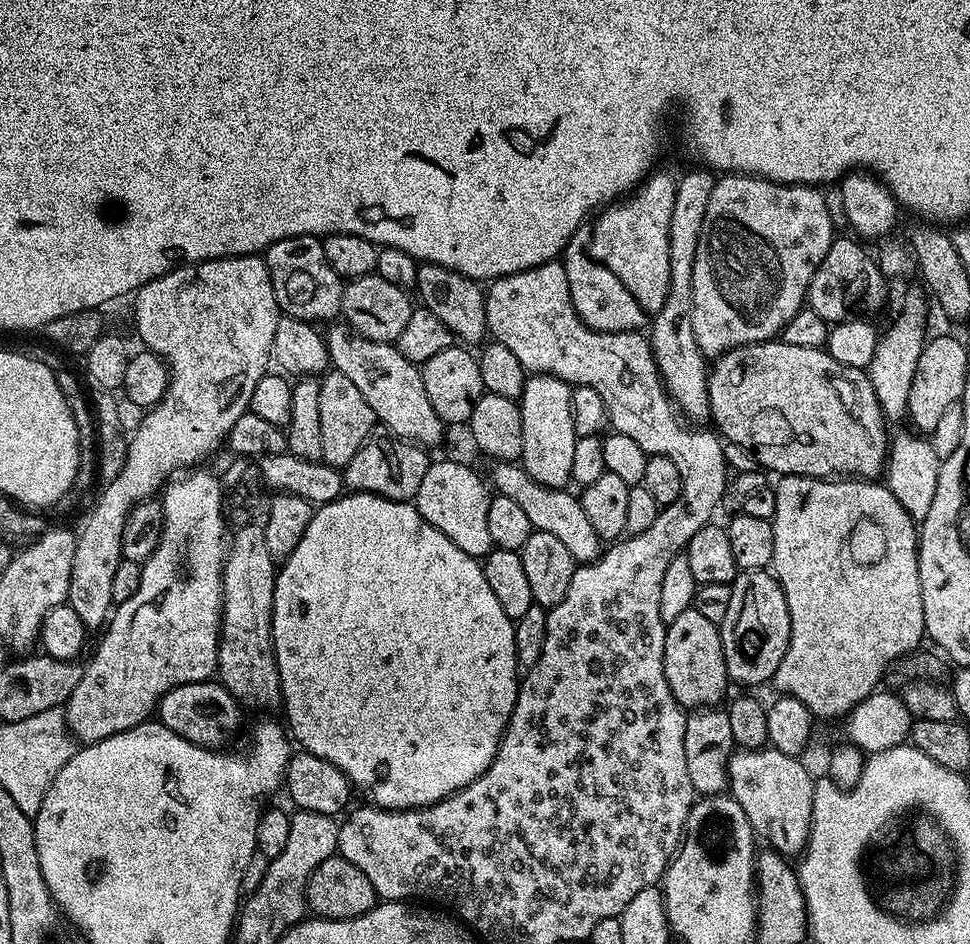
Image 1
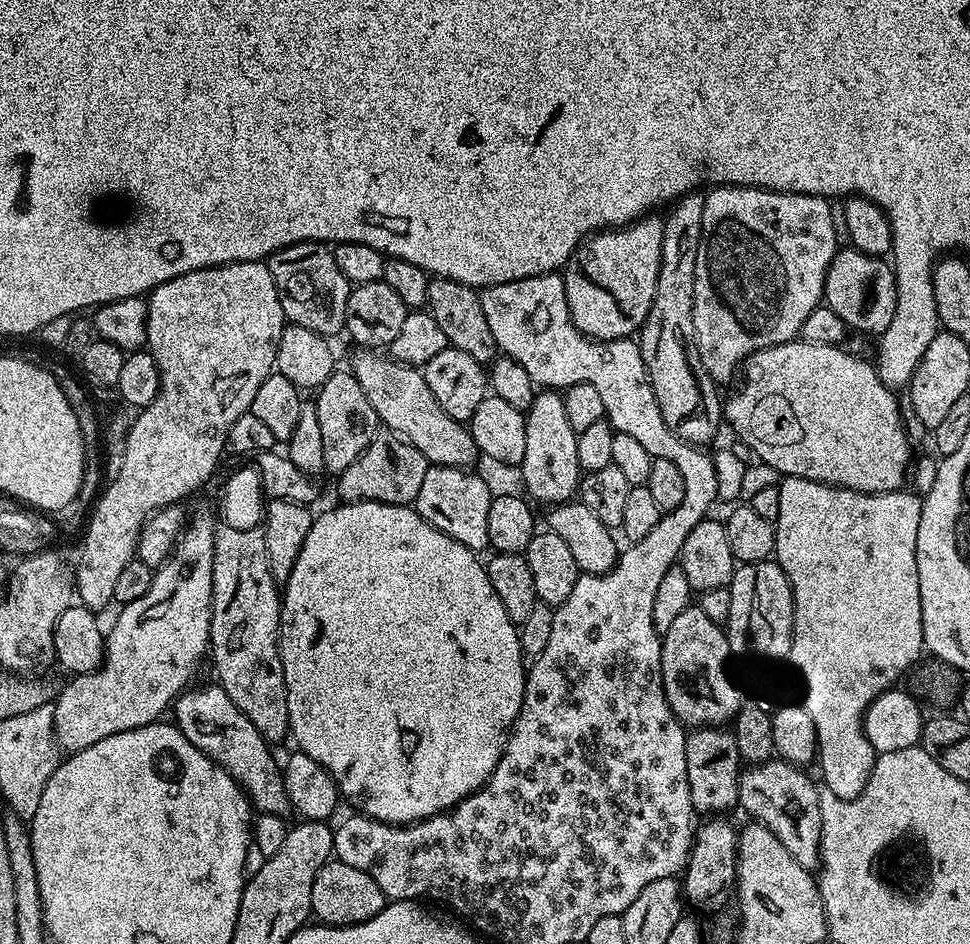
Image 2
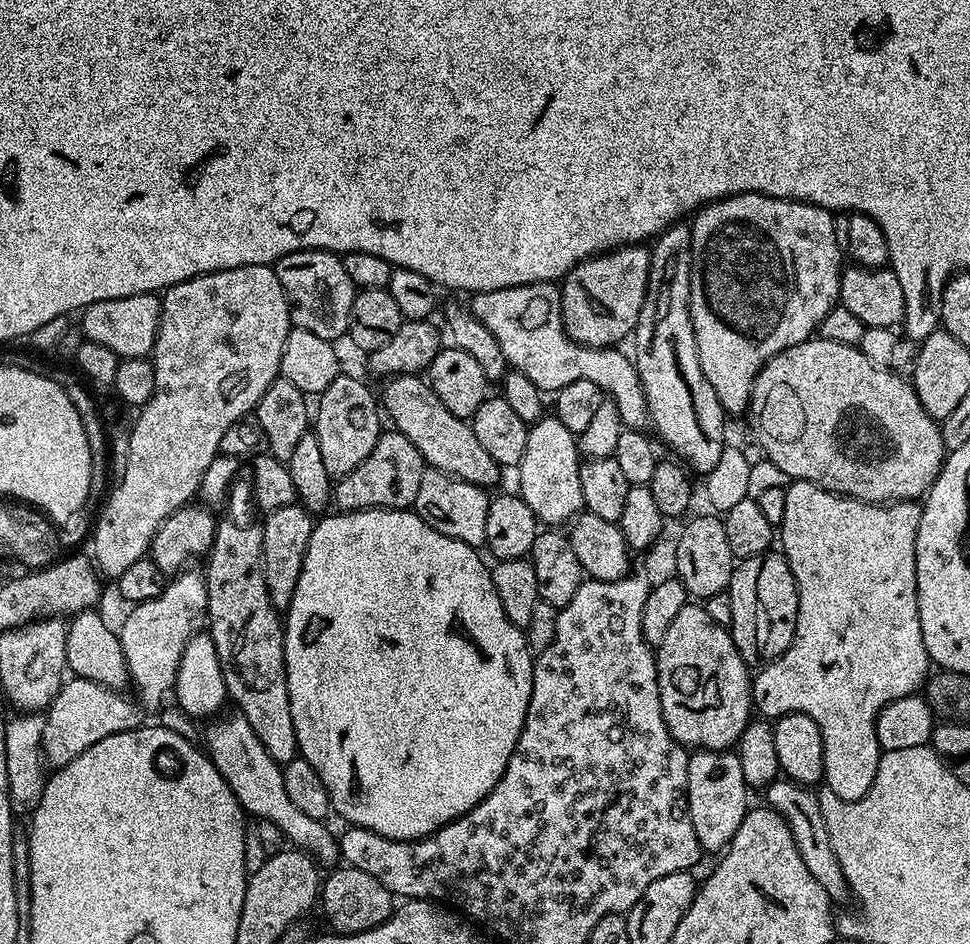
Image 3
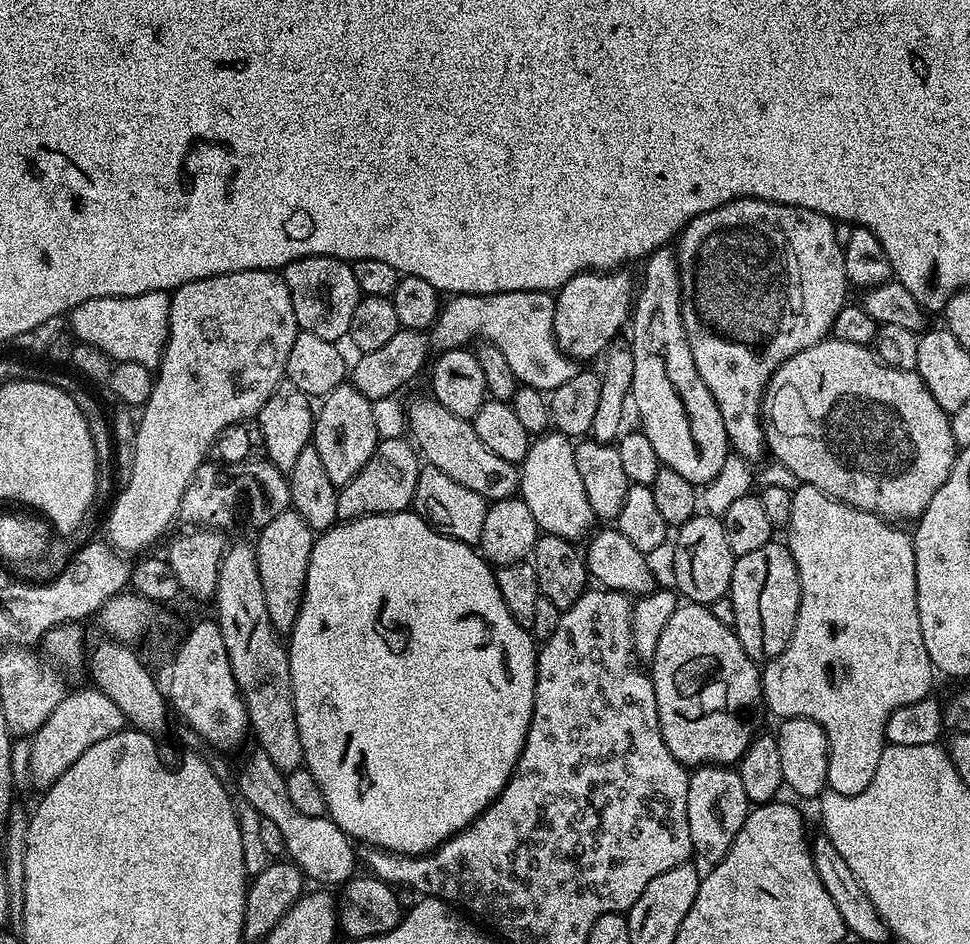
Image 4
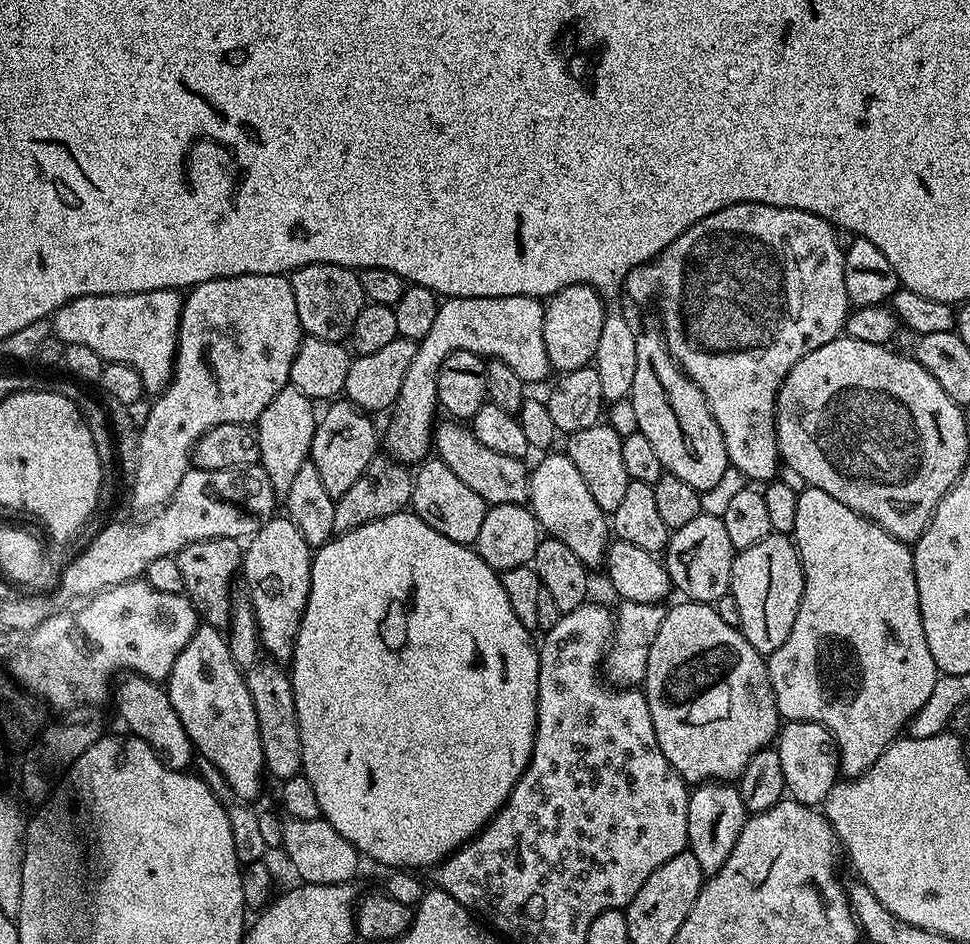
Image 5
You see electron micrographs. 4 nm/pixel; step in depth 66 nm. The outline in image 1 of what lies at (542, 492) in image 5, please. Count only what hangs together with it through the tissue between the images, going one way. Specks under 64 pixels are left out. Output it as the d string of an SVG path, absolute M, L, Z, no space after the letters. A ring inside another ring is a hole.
M539 374L525 379L518 401L522 414L522 467L534 482L547 488L567 489L572 478L570 466L574 463L574 446L578 437L570 410L571 401L572 388L566 381Z

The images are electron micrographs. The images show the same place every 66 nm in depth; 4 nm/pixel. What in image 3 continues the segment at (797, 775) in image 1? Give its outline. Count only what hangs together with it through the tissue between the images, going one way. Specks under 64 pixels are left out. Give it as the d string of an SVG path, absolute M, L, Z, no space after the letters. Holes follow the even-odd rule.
M778 778L766 789L767 807L774 809L790 826L790 834L794 834L794 842L798 846L798 854L802 854L802 862L806 862L806 870L814 874L818 886L826 890L833 902L848 900L850 893L848 883L838 866L838 854L834 854L834 846L830 846L830 830L826 830L826 818L822 818L820 797L811 787L796 784L787 778Z

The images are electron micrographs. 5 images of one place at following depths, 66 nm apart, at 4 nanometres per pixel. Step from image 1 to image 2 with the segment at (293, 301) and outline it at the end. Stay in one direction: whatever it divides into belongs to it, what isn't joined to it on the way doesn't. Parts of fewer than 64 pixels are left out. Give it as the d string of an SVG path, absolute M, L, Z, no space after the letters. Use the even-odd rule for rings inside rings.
M318 240L298 242L273 252L266 263L274 278L287 323L306 326L306 330L314 330L314 334L325 338L333 338L345 331L346 302L353 285L349 284L346 274L338 270L329 245Z

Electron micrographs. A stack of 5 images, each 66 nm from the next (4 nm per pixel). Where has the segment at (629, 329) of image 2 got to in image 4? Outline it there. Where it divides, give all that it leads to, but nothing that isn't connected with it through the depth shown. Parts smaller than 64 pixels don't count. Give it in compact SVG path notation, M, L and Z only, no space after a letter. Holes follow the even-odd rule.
M580 272L555 293L554 334L565 356L577 362L592 360L607 353L612 339L623 328L625 331L634 307L634 284L632 288L632 280L624 272Z

